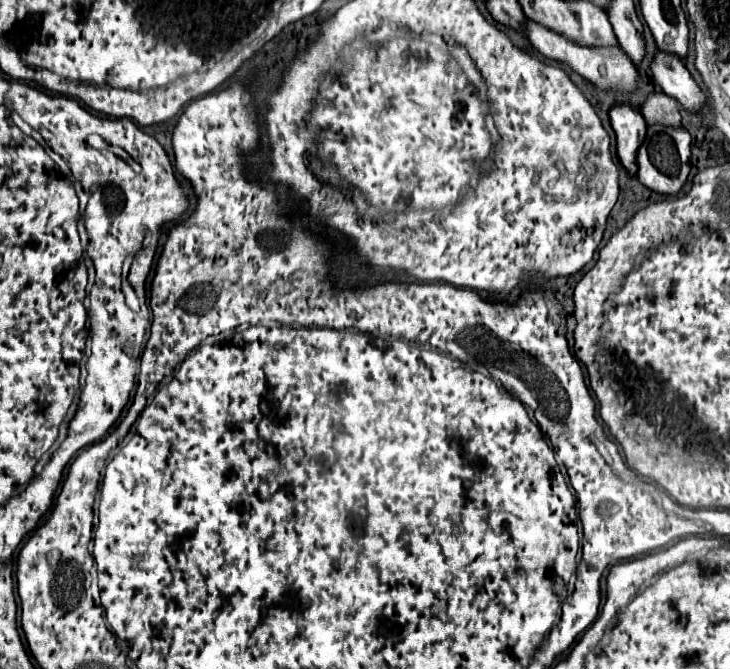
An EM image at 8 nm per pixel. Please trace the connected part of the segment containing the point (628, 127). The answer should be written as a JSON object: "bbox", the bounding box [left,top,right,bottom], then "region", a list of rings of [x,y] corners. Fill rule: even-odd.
{"bbox":[608,104,646,174],"region":[[[616,104],[608,114],[618,140],[618,158],[630,174],[636,174],[636,150],[644,140],[646,122],[640,110],[630,104]]]}

